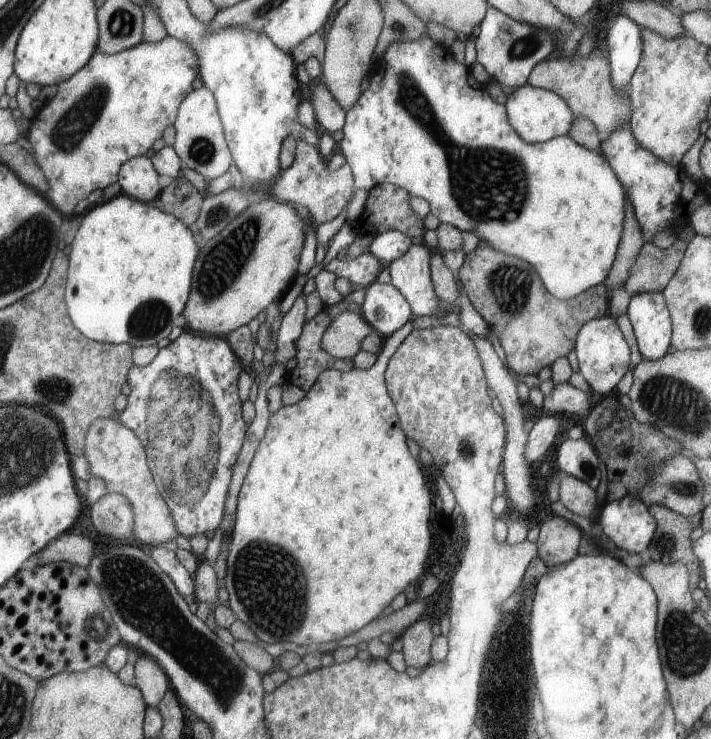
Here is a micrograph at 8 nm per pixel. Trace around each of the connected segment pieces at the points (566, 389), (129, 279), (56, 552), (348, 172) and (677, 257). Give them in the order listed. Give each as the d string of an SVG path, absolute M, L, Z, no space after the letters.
M568 381L553 386L551 394L545 397L543 408L558 414L570 412L584 417L591 409L586 391L573 387Z
M126 194L98 204L82 217L69 254L70 278L65 290L71 321L86 338L101 343L126 343L136 347L152 346L164 340L172 332L174 318L182 314L192 292L194 268L201 252L194 242L194 234L173 214Z
M62 534L57 541L41 550L41 564L64 561L88 568L93 561L94 548L96 544L82 534Z
M304 139L297 140L297 149L294 162L284 169L274 183L266 184L274 198L281 198L282 203L293 200L299 210L307 210L312 223L318 226L338 216L350 202L353 192L353 169L345 163L335 172L330 172L324 166L324 160L318 152L318 147L312 146Z
M678 239L667 249L661 249L653 242L645 243L624 286L626 292L631 297L648 291L662 292L680 268L687 243Z

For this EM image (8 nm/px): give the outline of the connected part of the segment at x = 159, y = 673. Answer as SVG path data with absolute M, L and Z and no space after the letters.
M140 654L135 663L135 677L148 706L157 707L170 686L161 666L152 657Z

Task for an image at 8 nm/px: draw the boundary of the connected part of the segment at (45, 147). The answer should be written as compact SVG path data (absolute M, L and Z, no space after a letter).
M167 34L158 42L142 41L111 55L98 51L84 68L58 84L56 94L34 114L27 139L34 148L33 156L38 166L47 176L50 185L47 197L62 214L73 214L76 204L97 188L117 183L120 168L130 156L145 155L158 138L163 138L166 128L174 126L177 110L194 90L192 84L198 78L198 59L189 42Z

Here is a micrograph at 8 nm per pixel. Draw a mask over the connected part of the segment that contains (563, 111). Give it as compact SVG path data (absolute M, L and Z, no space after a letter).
M528 84L516 87L516 90L507 96L505 107L508 111L509 123L529 143L543 143L554 137L568 135L576 117L569 103L561 95Z

